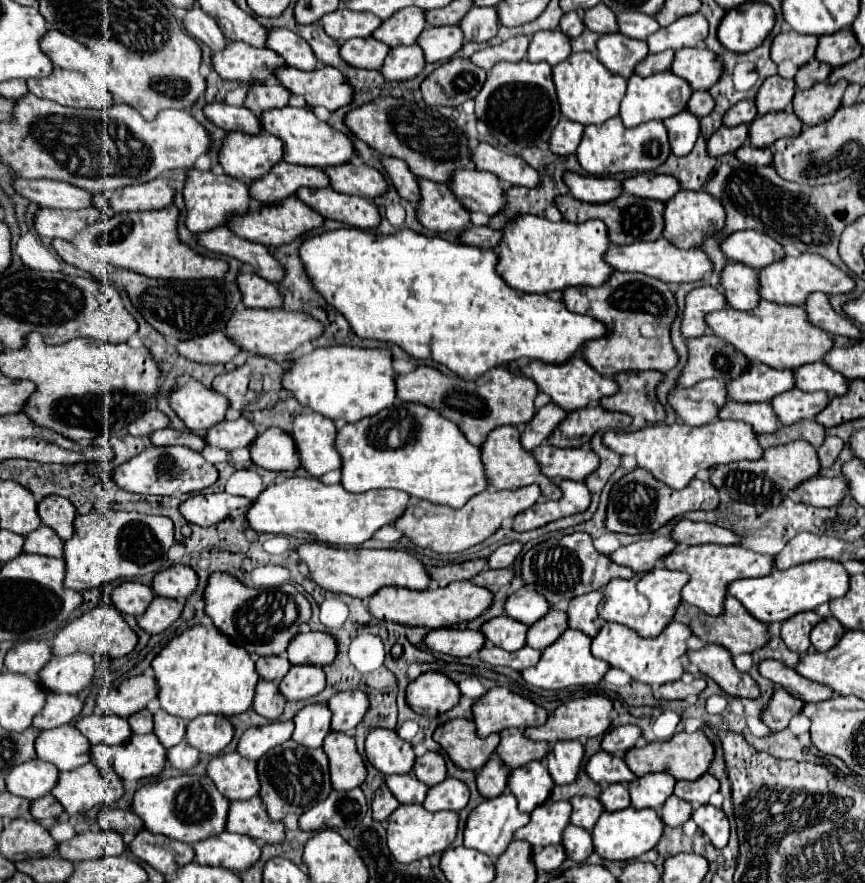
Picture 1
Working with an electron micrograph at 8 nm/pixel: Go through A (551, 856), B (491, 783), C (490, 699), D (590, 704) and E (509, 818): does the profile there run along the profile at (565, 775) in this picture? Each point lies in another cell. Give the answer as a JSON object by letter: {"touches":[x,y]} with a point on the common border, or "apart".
{"A":"apart","B":"apart","C":"apart","D":{"touches":[568,739]},"E":"apart"}

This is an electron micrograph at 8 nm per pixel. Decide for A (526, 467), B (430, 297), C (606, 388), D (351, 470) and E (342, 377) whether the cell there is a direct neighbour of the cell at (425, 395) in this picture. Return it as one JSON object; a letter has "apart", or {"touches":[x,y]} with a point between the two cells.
{"A":{"touches":[498,426]},"B":{"touches":[480,374]},"C":{"touches":[531,380]},"D":{"touches":[441,416]},"E":{"touches":[394,387]}}

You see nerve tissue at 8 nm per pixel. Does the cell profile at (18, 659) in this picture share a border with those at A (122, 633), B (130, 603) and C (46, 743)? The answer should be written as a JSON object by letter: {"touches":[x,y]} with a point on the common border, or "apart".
{"A":{"touches":[52,648]},"B":"apart","C":"apart"}

